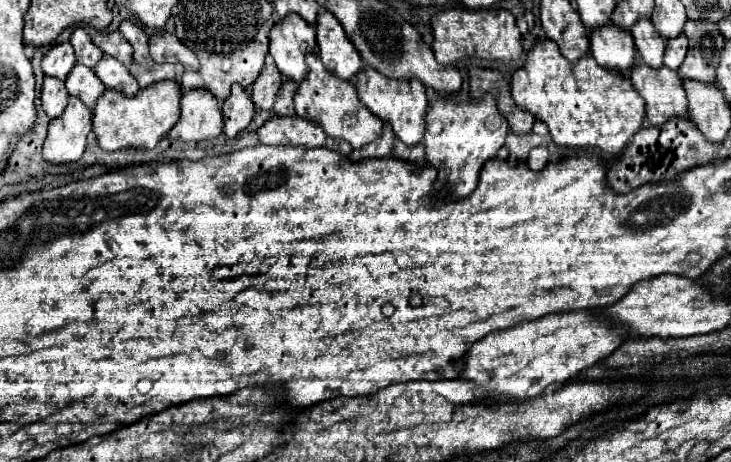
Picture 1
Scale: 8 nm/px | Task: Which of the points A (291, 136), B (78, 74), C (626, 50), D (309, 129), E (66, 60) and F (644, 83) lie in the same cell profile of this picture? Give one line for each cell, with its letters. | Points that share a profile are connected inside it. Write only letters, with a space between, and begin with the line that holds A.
A D
B
C
E
F

